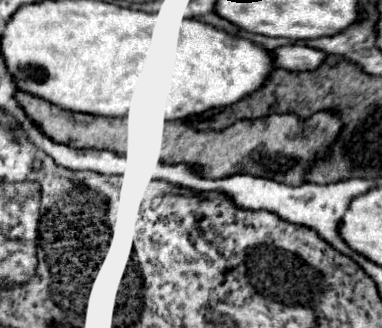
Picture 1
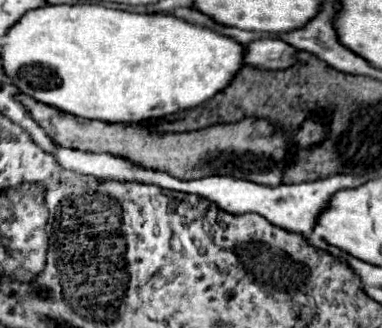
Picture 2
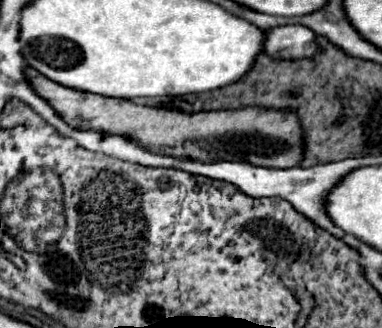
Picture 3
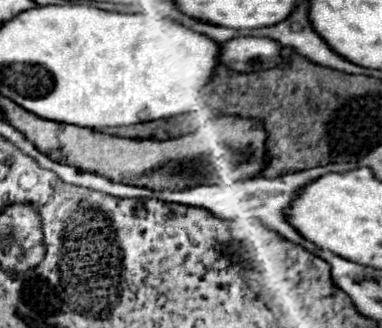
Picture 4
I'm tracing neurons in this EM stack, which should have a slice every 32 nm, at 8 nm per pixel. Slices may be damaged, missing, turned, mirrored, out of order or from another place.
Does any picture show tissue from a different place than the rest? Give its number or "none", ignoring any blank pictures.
none

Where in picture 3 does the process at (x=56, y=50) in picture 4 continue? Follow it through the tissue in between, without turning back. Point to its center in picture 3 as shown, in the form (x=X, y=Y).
(x=114, y=43)

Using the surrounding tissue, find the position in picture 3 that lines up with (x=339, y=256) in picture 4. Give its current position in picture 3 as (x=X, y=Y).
(x=366, y=247)

